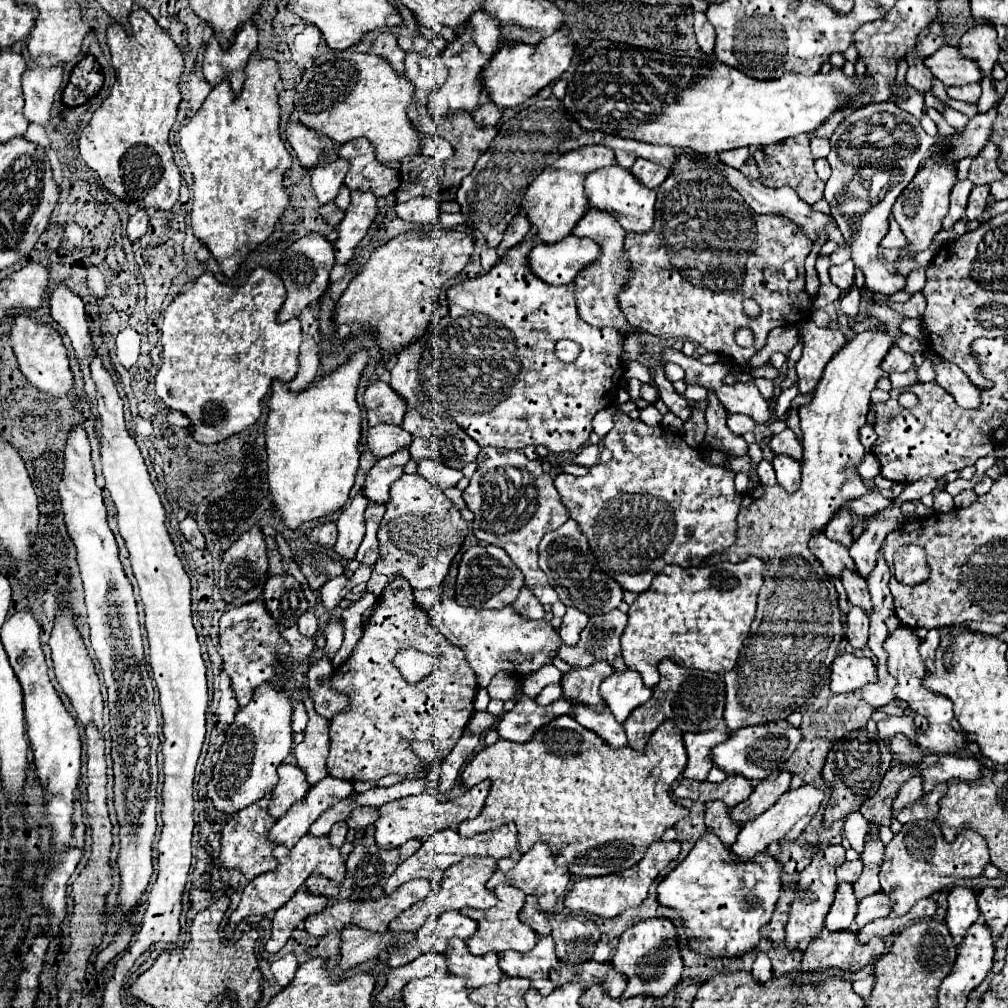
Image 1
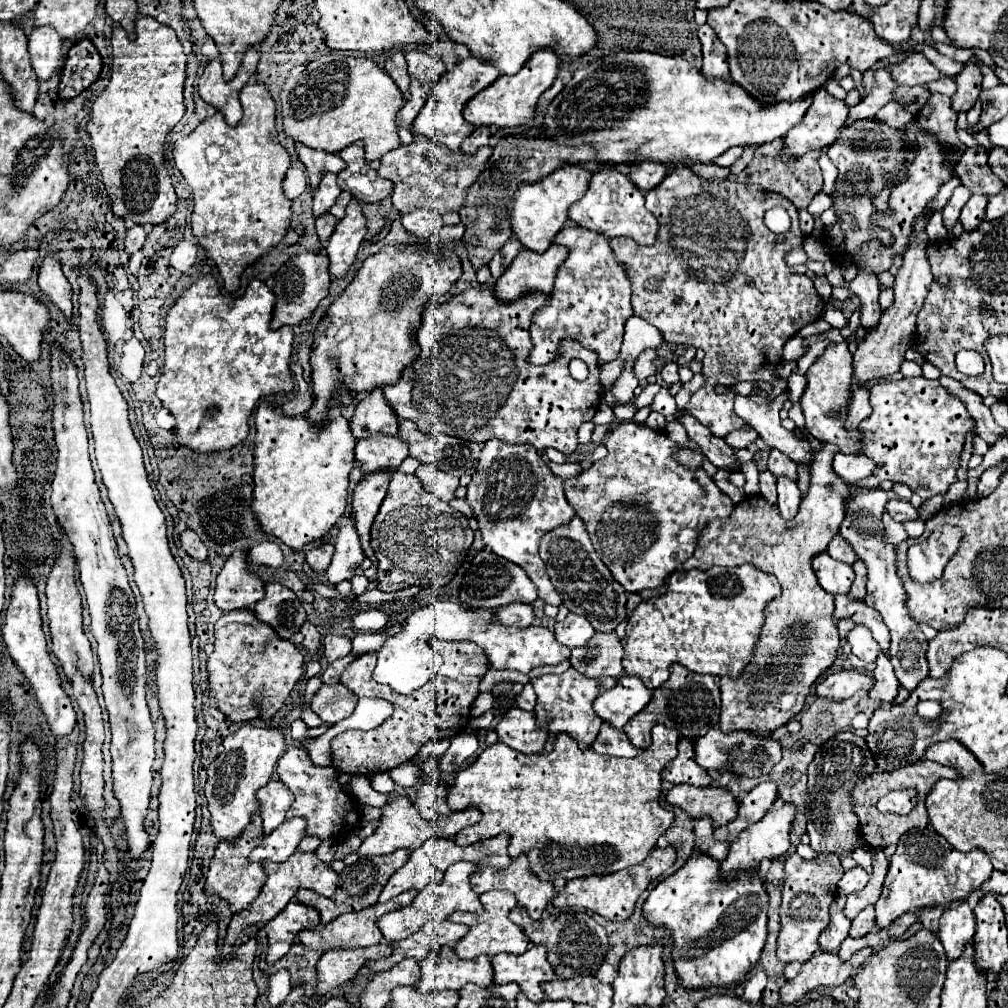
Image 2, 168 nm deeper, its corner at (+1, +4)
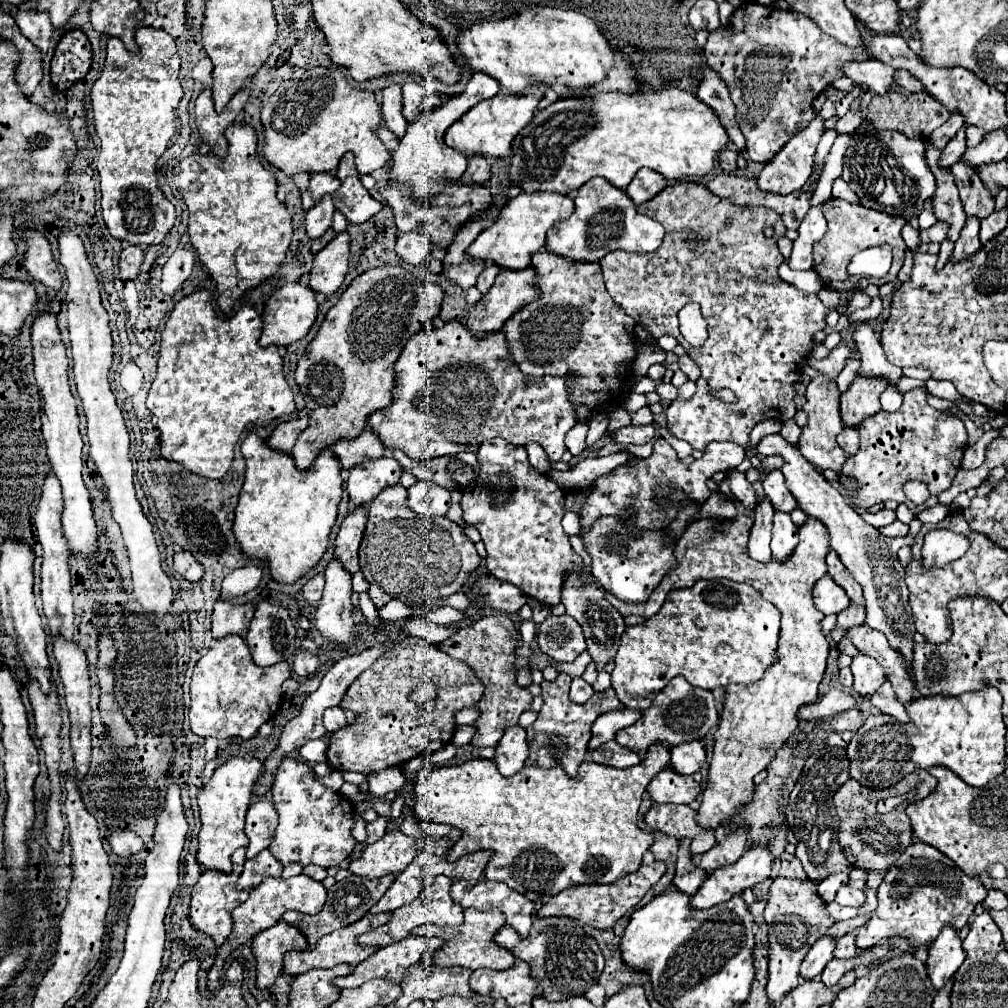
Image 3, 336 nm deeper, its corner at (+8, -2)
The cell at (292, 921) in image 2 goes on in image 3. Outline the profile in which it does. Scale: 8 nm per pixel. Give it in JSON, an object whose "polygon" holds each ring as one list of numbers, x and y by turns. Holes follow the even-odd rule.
{"polygon":[[280,920,270,930,260,932,252,940,252,952,256,956,256,986,268,988,280,976,280,964,288,950,308,948,306,936,292,924]]}

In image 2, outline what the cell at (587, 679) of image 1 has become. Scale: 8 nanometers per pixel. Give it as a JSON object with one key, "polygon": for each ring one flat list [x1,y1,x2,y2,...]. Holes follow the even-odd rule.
{"polygon":[[569,668,567,672,563,672,559,676,553,676,553,674,537,676,537,678,531,680,531,684,535,686,535,692,537,692,537,706,535,706,537,724,547,730,549,740,551,740,551,742,545,744,543,754,549,754,553,750,553,744,555,744,553,740,559,734,567,734,573,740,577,740,581,750,591,748,591,744,593,744,593,740,595,740,595,736,597,736,597,732,601,728,601,718,593,710,593,700,601,692,605,692,601,682,583,678,583,674]]}

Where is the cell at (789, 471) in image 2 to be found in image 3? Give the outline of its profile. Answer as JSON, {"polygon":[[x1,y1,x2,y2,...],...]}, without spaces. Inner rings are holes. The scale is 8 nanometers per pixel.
{"polygon":[[770,470,766,474,764,492,766,492,768,500,772,502,772,506,782,512,792,512,798,506,794,496,788,492,788,488,784,484,784,474,780,470]]}

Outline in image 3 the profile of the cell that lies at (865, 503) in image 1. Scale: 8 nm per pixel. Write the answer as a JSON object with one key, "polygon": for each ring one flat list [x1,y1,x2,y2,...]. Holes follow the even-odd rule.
{"polygon":[[894,520,890,526,880,528,880,532,884,536,906,536,908,534,908,526,904,522,900,522,900,520]]}

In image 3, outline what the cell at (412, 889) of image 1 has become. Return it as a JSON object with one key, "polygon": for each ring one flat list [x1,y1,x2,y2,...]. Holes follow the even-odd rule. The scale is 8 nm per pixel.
{"polygon":[[392,912,366,914,366,916,360,918,358,922,350,924,350,926,344,926,344,928,340,928,340,930,334,930,334,932,330,932,330,934,326,934,326,936,322,936,322,940,320,940,314,948,308,948,308,950,302,950,302,952,288,952,288,954,284,956,284,972,298,976,298,974,304,974,304,972,308,972,308,970,312,970,312,968,332,968,332,966,342,964,342,962,352,964,352,966,360,964,360,962,366,960,370,954,374,954,378,948,376,948,376,946,360,946,356,938,358,938,360,934,368,932,368,930,374,930,374,928,386,924,390,918,392,918]]}

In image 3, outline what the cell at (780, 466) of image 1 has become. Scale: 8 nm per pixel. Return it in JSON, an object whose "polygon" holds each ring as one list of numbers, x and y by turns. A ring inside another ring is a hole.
{"polygon":[[774,510,774,528,772,528,772,558,786,560,798,544,798,526,792,522,790,514]]}

